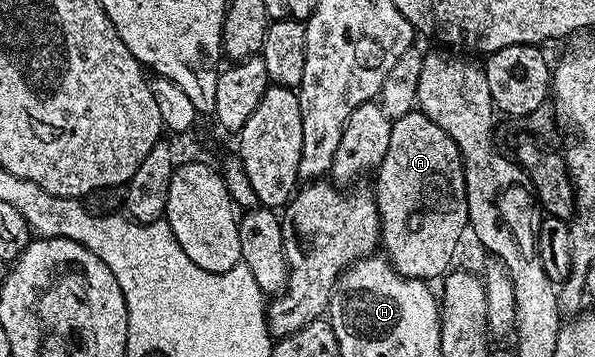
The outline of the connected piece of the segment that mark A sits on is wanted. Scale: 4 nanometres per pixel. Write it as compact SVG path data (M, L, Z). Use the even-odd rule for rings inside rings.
M414 111L396 118L391 127L391 143L387 143L387 155L375 170L377 189L375 200L381 220L380 248L392 263L393 269L404 277L420 277L432 282L432 277L444 278L454 264L453 256L461 245L461 236L469 229L469 208L465 194L465 163L461 159L461 149L427 115Z

